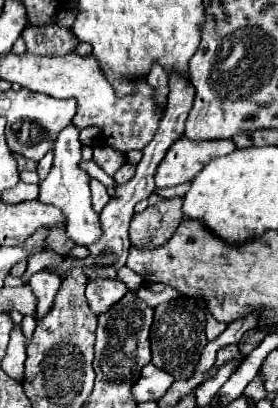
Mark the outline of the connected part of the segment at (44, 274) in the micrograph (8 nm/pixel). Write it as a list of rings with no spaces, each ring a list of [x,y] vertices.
[[[42,269],[38,273],[34,273],[34,277],[30,277],[28,285],[32,287],[34,295],[38,297],[38,309],[36,309],[36,317],[42,317],[52,301],[54,301],[54,295],[58,293],[58,287],[60,287],[60,275],[50,271],[50,269]]]

